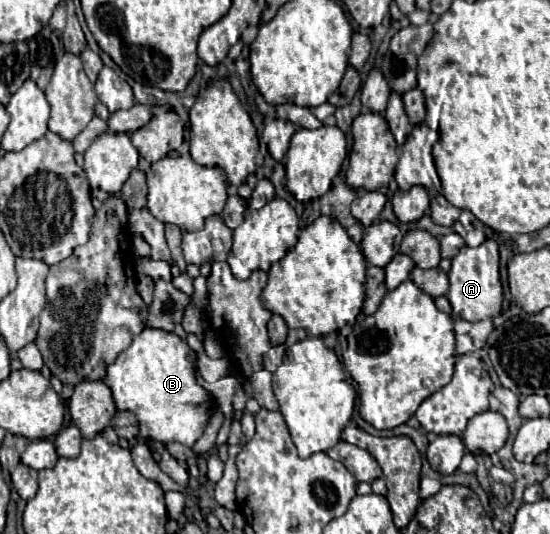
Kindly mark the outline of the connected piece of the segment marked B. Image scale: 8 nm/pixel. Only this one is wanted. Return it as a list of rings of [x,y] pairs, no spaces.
[[[145,328],[141,334],[133,338],[133,344],[127,350],[123,350],[113,364],[107,366],[107,376],[103,382],[111,388],[117,410],[129,410],[137,416],[141,438],[153,438],[163,444],[181,442],[185,446],[193,446],[193,442],[203,434],[205,422],[209,420],[215,406],[213,396],[197,384],[193,364],[195,352],[177,334]]]

